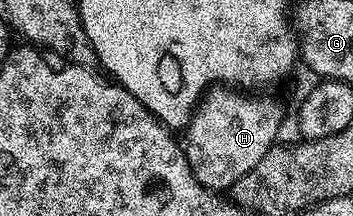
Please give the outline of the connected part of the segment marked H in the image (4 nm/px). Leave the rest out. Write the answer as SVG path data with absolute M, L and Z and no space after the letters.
M216 84L203 95L203 99L195 108L195 115L185 128L185 153L187 163L193 172L193 176L206 190L216 192L230 191L241 176L255 168L267 151L278 141L277 134L283 120L283 110L280 104L265 96L240 92L235 88L228 88L222 84Z

